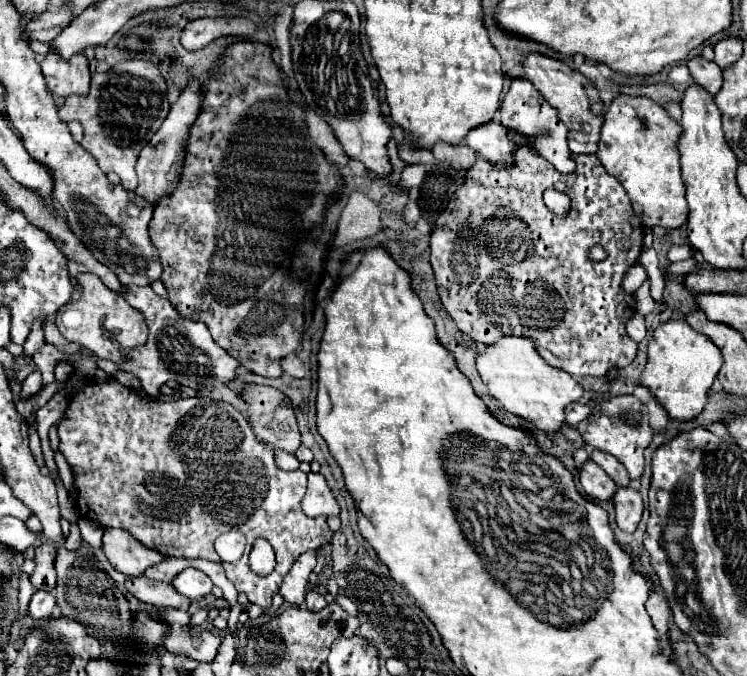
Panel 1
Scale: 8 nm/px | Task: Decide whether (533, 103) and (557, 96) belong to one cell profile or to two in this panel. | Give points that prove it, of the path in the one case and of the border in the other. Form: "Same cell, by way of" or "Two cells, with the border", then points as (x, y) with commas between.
Two cells, with the border (526, 77), (535, 85), (537, 91), (555, 107), (558, 111), (559, 119), (567, 126), (568, 146), (572, 154)

